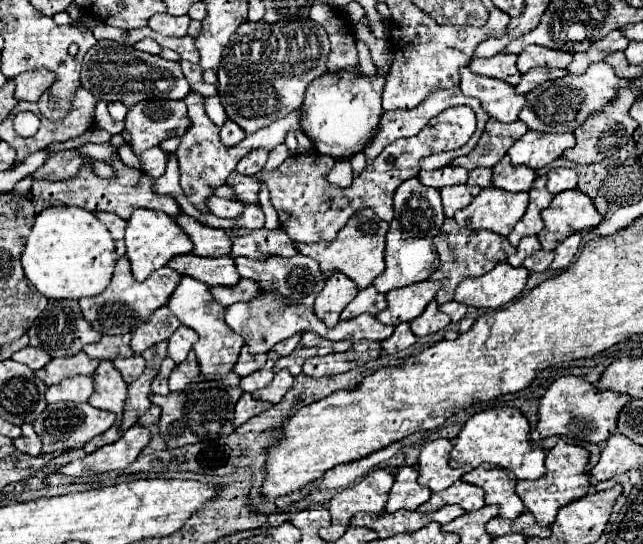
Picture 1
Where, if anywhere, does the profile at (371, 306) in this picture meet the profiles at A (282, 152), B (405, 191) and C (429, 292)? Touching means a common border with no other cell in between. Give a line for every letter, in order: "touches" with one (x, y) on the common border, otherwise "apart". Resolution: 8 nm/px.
A: apart
B: touches (377, 290)
C: touches (386, 307)

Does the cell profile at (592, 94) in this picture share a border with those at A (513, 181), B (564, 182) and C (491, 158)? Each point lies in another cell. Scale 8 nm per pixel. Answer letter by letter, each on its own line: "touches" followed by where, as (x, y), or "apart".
A: apart
B: apart
C: touches (524, 123)

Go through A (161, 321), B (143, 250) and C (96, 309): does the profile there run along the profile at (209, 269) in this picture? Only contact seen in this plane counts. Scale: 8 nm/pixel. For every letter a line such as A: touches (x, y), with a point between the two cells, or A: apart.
A: apart
B: touches (179, 255)
C: touches (175, 270)

